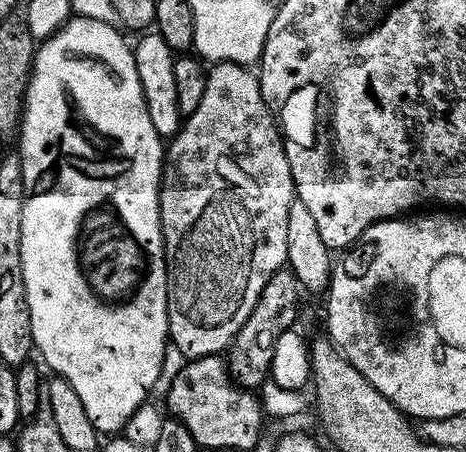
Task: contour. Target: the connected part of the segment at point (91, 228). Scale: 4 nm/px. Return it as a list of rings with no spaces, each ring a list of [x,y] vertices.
[[[72,16],[71,20],[66,21],[62,27],[56,31],[51,38],[42,42],[36,48],[35,61],[31,65],[31,77],[27,81],[27,94],[23,97],[23,113],[19,122],[17,140],[19,146],[17,152],[21,159],[21,171],[23,172],[23,210],[21,211],[21,271],[25,279],[25,295],[29,303],[29,319],[33,327],[33,339],[35,340],[34,348],[37,353],[43,356],[42,364],[52,370],[54,376],[64,377],[69,383],[69,387],[73,387],[73,391],[77,391],[77,396],[81,398],[81,407],[85,407],[85,415],[89,415],[89,423],[93,423],[93,427],[100,435],[115,435],[127,426],[127,421],[133,415],[133,411],[137,411],[139,405],[144,404],[148,400],[149,390],[153,387],[157,377],[161,372],[162,355],[167,345],[169,344],[169,334],[167,332],[167,252],[165,251],[165,243],[163,242],[163,232],[161,231],[161,219],[159,218],[159,186],[163,176],[163,163],[165,160],[165,141],[164,138],[157,135],[157,131],[153,127],[152,121],[149,120],[149,111],[145,107],[145,99],[141,91],[141,79],[137,79],[137,63],[135,62],[135,54],[132,46],[127,45],[127,41],[122,37],[124,34],[120,32],[115,25],[109,23],[101,23],[101,19],[85,19],[84,17]]]

